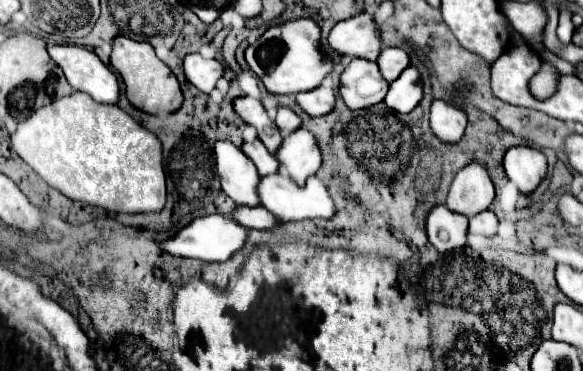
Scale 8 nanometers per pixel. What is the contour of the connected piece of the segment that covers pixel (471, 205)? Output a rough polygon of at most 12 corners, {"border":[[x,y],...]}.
{"border":[[472,162],[454,176],[446,206],[462,216],[488,210],[494,186]]}

